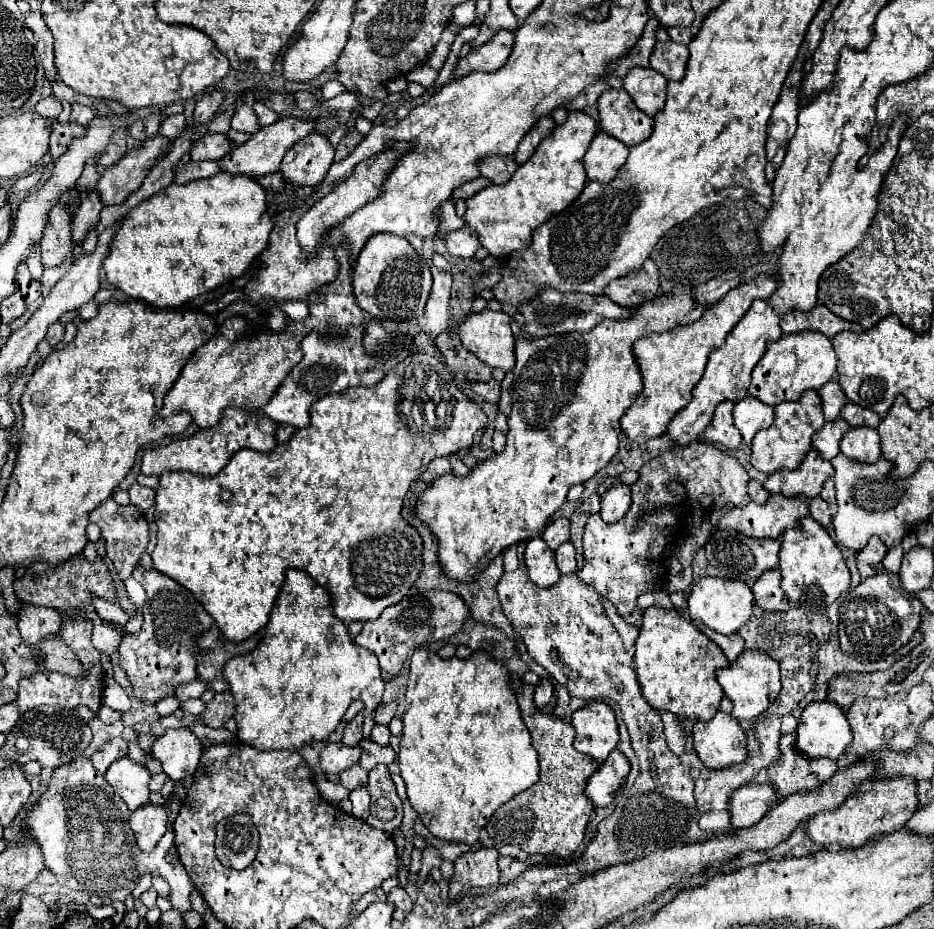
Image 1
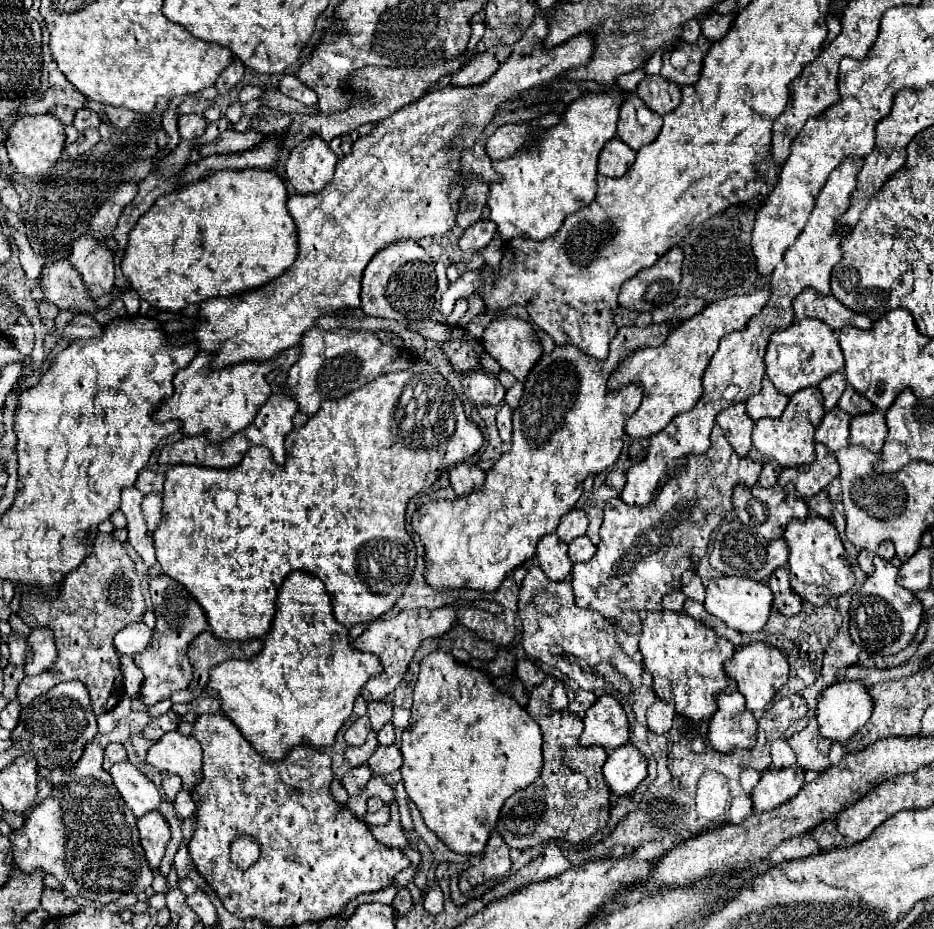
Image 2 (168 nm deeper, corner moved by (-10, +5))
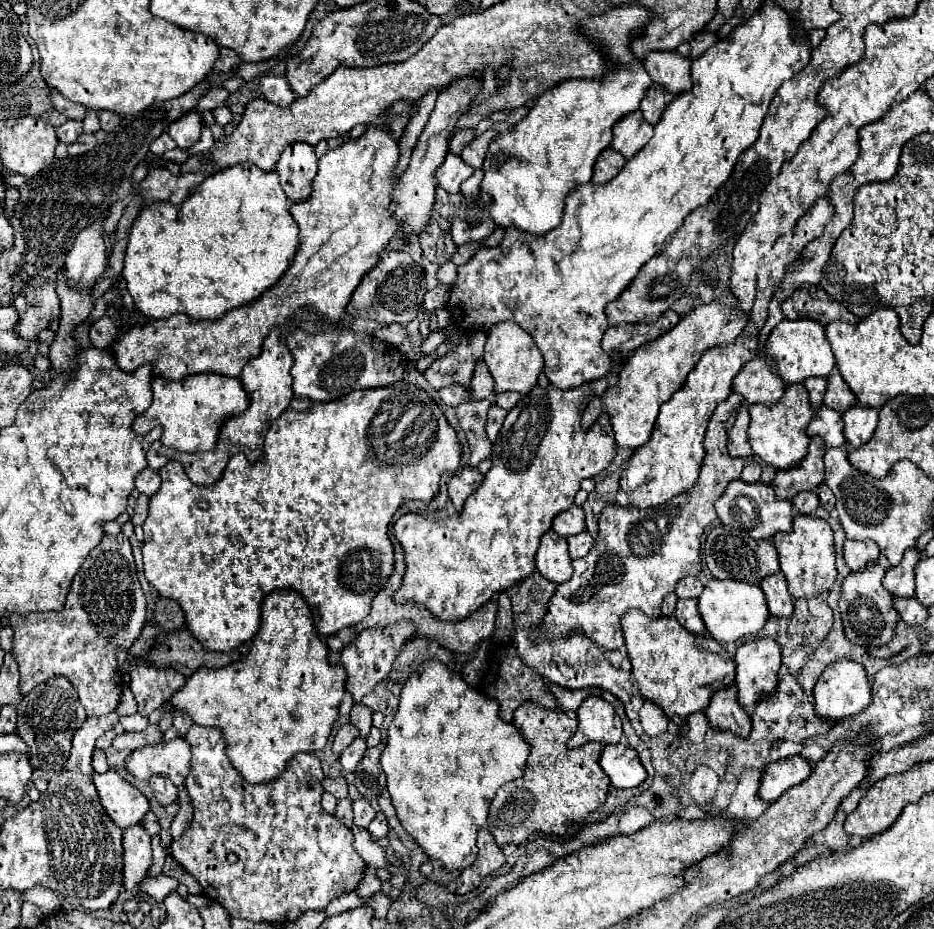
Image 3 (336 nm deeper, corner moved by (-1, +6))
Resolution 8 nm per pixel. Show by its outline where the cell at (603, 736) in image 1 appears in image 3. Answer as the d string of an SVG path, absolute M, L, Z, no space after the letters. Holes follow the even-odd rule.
M587 697L581 707L577 709L579 729L569 739L567 747L583 747L585 743L599 741L599 743L619 743L623 737L621 719L615 713L613 705L603 701L601 697Z

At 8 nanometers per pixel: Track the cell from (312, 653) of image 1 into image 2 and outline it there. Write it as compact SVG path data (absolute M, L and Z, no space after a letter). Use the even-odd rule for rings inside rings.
M296 570L284 580L276 600L276 616L272 630L264 640L264 648L246 660L228 660L212 668L208 688L222 700L222 712L238 726L244 738L268 760L280 760L292 746L332 746L336 732L352 714L354 700L372 676L380 676L384 664L376 654L360 652L350 644L348 628L332 616L330 596L320 578Z

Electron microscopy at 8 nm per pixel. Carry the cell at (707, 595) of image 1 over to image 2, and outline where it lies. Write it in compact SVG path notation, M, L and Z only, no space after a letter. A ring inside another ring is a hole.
M740 576L712 578L706 586L704 608L708 614L720 618L722 622L726 622L726 626L730 626L738 632L756 632L768 620L768 614L772 608L772 590L762 582L740 578Z

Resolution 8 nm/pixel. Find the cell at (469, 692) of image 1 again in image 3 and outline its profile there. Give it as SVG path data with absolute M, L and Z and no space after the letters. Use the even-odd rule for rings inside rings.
M427 661L409 675L401 691L399 709L387 731L387 747L381 753L381 767L387 775L387 791L403 829L421 845L429 859L441 861L447 871L461 871L471 867L477 857L477 831L487 823L489 805L497 789L523 775L527 755L527 743L523 743L515 725L501 721L495 699L487 699L469 687L447 665Z

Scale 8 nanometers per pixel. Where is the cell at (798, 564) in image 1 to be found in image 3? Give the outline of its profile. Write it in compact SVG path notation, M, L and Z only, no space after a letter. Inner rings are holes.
M795 515L793 527L789 533L775 533L773 543L779 553L781 573L787 577L789 593L799 599L811 599L821 593L827 593L837 577L835 569L835 549L833 549L833 531L827 521L813 515Z

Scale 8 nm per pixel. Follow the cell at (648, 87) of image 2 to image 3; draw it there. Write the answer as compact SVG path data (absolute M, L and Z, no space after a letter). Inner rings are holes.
M653 83L653 85L649 87L649 91L647 91L647 95L643 97L641 107L639 107L641 113L643 113L643 117L645 117L645 121L651 123L651 125L659 123L661 113L665 111L665 107L667 107L673 99L675 99L675 97L673 97L667 89L663 89L659 83Z

